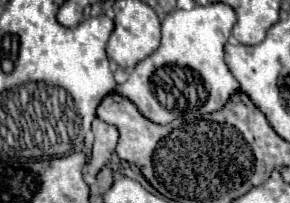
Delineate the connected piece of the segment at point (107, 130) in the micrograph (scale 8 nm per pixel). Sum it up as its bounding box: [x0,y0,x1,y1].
[86,118,120,176]

